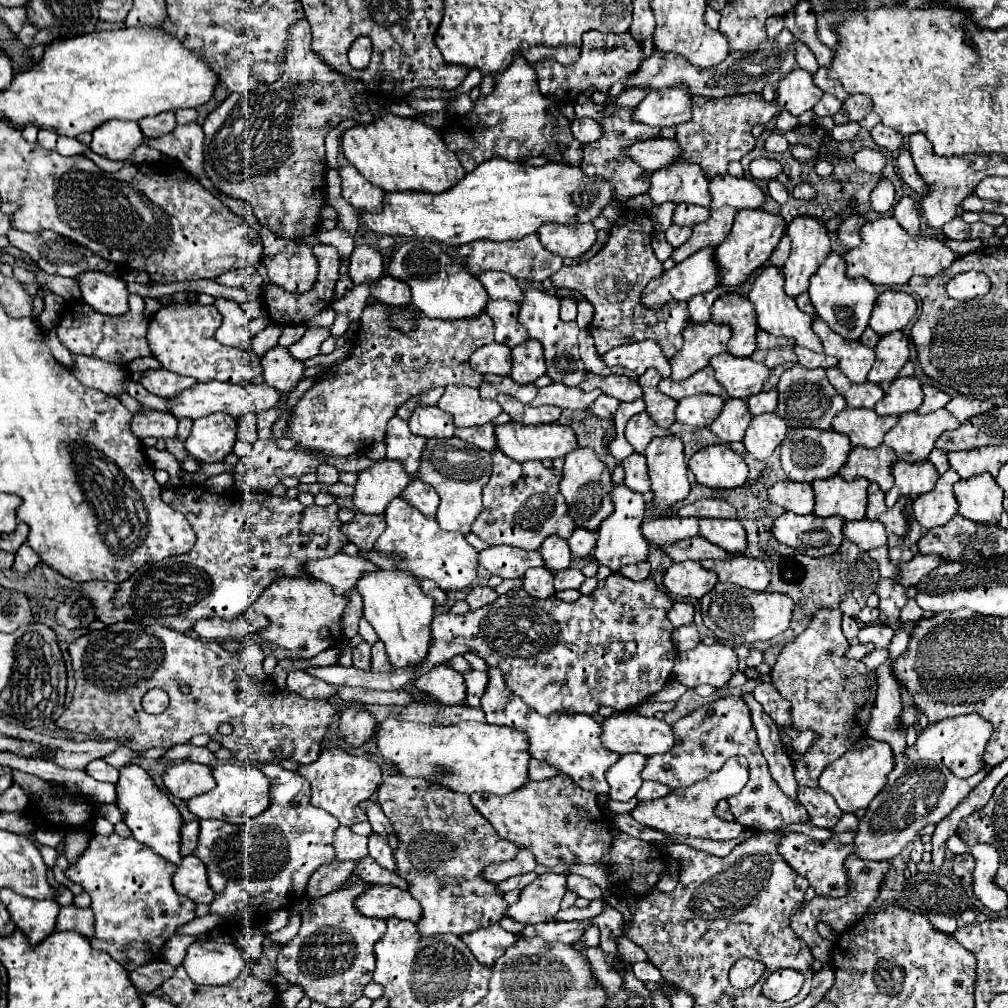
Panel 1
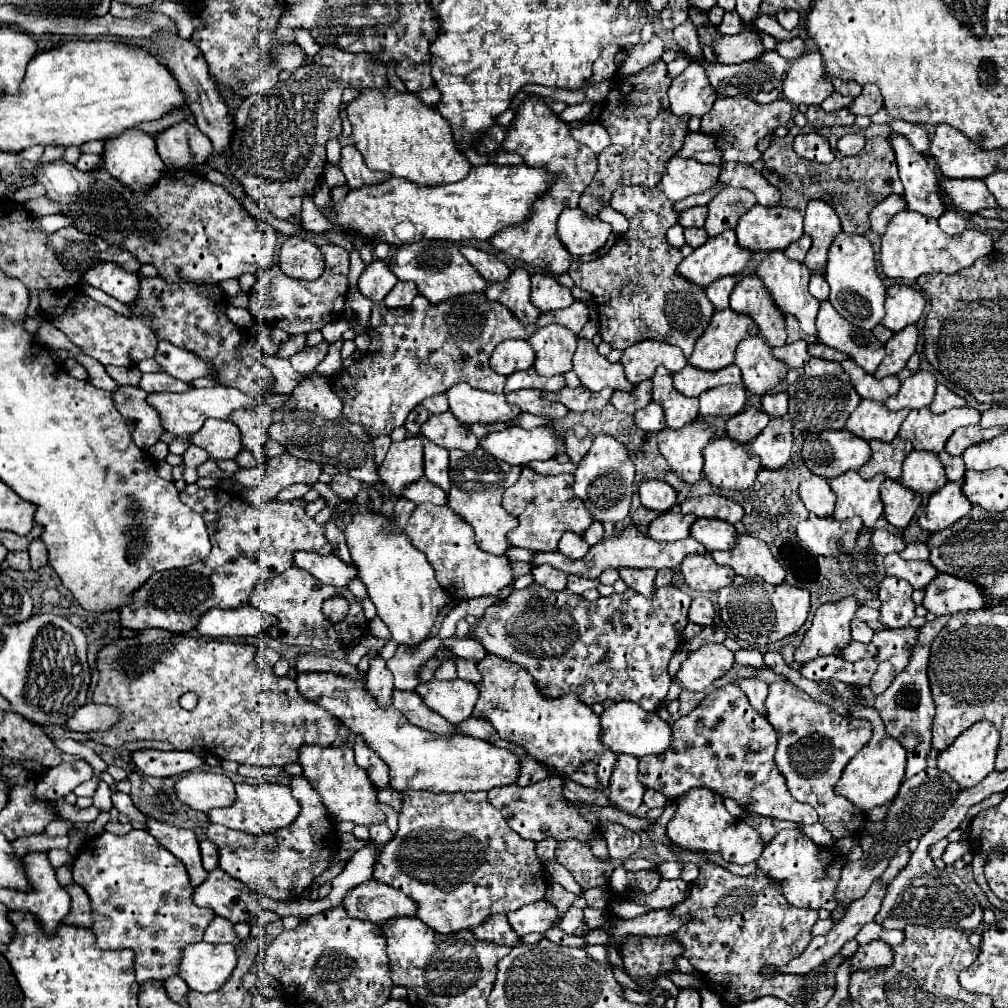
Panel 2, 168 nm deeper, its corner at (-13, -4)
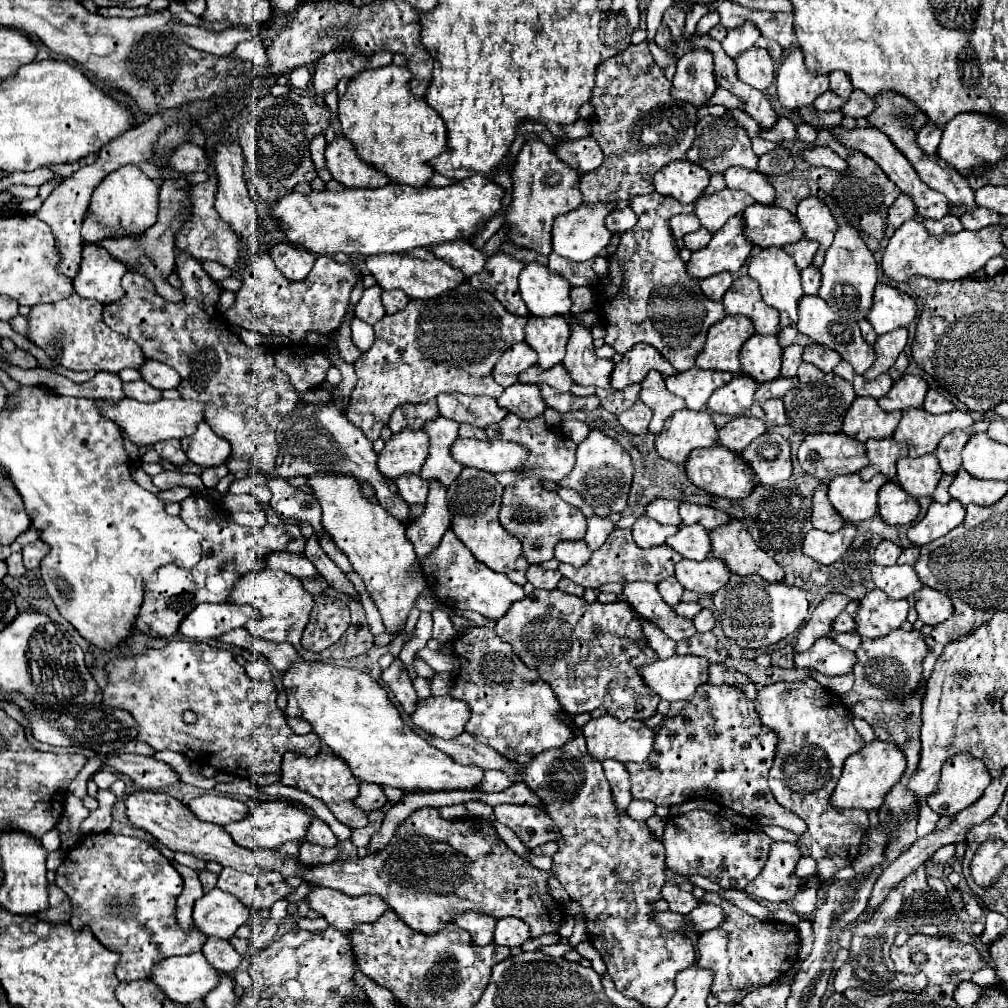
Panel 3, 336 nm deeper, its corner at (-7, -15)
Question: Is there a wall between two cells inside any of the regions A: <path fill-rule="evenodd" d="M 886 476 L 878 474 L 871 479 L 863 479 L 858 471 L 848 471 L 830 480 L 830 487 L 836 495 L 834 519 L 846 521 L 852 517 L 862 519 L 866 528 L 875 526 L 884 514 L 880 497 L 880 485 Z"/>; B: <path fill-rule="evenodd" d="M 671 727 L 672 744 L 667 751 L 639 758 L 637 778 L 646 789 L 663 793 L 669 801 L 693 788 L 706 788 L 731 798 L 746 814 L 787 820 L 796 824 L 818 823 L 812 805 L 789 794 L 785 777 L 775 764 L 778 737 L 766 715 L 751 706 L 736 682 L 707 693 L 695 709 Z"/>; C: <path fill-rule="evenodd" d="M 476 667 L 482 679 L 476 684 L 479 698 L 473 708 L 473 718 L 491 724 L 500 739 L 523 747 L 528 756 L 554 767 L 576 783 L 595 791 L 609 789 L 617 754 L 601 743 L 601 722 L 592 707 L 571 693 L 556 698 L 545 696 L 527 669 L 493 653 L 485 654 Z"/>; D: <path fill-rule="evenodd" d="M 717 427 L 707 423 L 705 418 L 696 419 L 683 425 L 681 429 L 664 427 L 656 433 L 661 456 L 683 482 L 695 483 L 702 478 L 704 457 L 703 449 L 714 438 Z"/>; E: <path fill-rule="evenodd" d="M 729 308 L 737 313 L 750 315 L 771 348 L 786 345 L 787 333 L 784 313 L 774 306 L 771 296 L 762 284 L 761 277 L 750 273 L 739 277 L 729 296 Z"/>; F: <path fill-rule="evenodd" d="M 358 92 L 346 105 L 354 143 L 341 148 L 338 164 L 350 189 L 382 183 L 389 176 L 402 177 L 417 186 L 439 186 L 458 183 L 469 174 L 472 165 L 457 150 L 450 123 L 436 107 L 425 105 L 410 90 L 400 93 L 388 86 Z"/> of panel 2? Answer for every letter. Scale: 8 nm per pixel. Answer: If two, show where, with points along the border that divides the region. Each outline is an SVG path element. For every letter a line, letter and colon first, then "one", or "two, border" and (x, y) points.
A: one
B: one
C: one
D: one
E: one
F: two, border (354, 143), (354, 146), (368, 166), (376, 170), (386, 171), (390, 175)

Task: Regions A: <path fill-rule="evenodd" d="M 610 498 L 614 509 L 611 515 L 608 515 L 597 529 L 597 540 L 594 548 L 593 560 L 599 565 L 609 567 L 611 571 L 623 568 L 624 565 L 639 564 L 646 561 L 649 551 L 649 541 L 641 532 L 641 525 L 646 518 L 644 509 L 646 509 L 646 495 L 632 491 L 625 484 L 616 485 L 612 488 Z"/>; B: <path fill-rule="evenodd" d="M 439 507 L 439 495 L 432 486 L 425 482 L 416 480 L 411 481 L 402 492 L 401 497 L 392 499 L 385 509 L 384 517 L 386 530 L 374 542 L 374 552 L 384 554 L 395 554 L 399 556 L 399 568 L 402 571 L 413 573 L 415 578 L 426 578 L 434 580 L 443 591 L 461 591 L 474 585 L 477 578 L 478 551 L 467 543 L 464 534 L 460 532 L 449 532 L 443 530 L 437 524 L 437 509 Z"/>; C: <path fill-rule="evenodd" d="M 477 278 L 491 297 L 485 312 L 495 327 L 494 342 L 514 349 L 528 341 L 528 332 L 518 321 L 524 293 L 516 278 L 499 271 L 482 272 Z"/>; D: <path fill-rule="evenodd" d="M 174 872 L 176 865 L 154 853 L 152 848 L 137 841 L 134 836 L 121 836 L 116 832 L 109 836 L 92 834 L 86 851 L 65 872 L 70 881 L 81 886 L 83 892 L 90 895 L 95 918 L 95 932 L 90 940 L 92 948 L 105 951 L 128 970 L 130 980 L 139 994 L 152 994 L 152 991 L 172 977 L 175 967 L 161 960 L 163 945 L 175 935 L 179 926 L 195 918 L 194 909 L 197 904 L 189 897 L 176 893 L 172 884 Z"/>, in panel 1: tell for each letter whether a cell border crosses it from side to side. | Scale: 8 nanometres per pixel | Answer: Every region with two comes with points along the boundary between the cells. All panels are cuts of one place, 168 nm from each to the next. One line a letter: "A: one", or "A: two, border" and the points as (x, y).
A: one
B: two, border (401, 496), (426, 516), (434, 518)
C: two, border (491, 299), (505, 298), (512, 300), (518, 306)
D: two, border (160, 960), (150, 960), (136, 966), (129, 972)

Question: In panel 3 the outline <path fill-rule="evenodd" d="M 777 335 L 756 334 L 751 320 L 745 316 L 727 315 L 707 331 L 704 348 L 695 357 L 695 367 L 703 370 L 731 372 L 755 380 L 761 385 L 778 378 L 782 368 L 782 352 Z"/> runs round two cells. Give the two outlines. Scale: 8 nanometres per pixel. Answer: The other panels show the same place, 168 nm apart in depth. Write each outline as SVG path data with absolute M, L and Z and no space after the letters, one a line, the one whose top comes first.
M725 316L707 331L705 346L695 357L695 367L739 374L742 344L755 333L753 323L745 316Z
M753 334L739 354L740 375L761 385L778 378L782 368L782 352L777 335Z

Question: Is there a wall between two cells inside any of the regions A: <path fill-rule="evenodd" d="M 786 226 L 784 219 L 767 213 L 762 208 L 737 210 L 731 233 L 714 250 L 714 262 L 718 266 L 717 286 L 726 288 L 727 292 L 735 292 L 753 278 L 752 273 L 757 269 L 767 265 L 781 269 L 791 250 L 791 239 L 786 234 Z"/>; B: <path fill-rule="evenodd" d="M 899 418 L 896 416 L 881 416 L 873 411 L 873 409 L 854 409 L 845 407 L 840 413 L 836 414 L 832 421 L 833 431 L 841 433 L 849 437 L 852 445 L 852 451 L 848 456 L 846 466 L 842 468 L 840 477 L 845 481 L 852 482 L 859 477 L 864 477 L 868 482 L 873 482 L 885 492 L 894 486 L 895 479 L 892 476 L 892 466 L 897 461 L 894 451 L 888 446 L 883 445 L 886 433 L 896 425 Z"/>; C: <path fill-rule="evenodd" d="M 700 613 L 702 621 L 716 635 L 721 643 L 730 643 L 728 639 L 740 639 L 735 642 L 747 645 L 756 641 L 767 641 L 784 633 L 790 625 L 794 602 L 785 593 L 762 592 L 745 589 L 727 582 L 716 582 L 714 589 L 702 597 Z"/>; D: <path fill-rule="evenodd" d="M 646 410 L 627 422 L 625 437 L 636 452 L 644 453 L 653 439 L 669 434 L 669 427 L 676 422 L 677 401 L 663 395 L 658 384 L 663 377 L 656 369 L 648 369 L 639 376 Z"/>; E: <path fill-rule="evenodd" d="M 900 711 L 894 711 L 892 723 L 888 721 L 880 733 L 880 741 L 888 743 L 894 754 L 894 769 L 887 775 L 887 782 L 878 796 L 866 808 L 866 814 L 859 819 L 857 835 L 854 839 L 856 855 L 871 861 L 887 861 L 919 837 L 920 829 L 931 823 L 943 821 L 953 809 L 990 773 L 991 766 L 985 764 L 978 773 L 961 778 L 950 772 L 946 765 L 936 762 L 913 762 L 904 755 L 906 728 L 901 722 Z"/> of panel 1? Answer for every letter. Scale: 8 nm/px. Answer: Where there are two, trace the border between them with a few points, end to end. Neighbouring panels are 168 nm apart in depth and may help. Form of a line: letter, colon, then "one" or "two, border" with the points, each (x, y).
A: two, border (785, 233), (769, 256), (768, 264)
B: two, border (882, 445), (879, 444), (873, 448), (866, 448), (864, 446), (853, 447)
C: one
D: two, border (646, 410), (645, 412), (660, 427), (667, 430)
E: one

